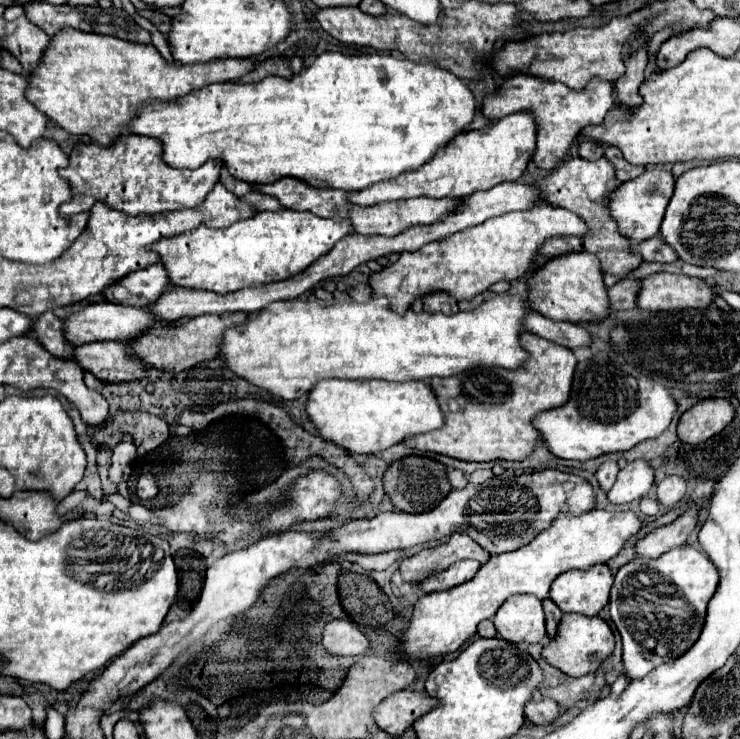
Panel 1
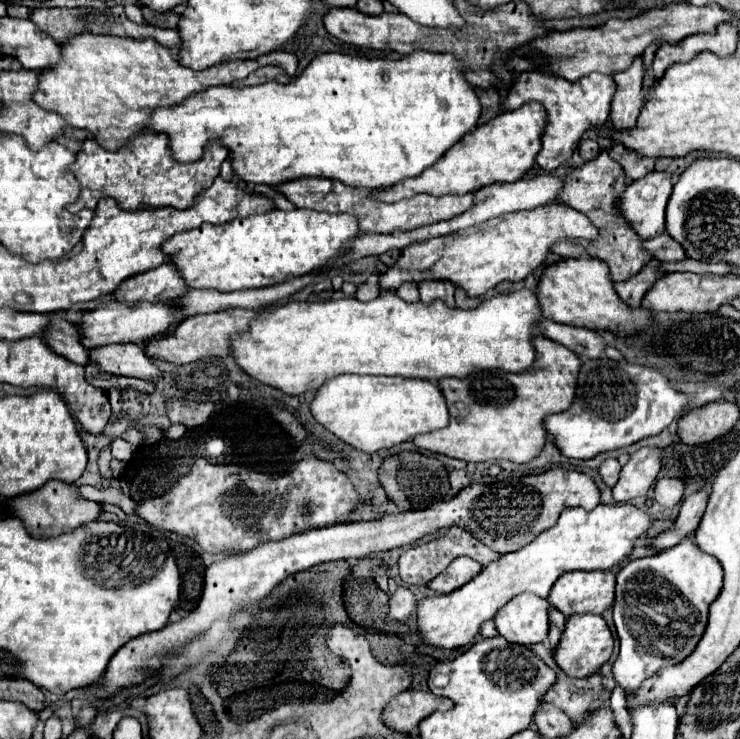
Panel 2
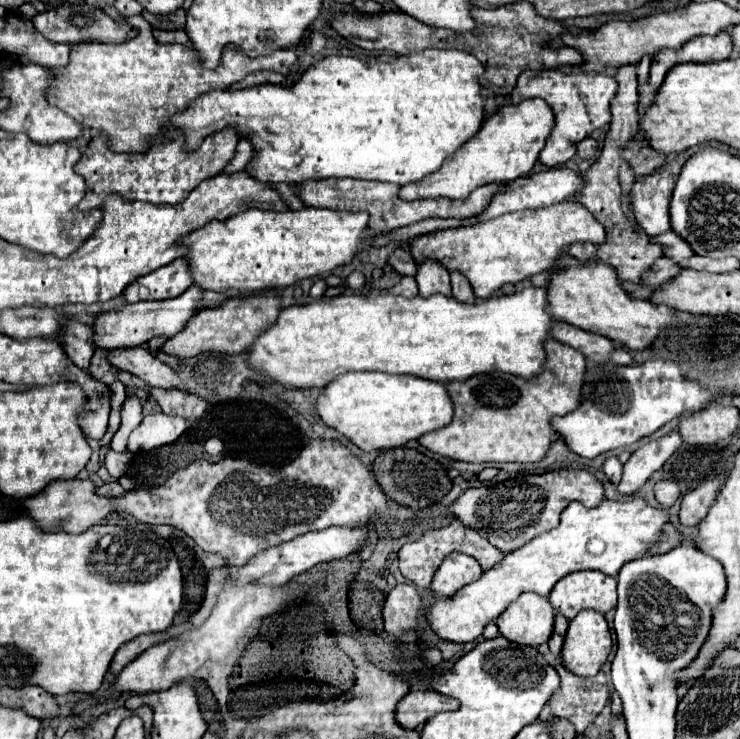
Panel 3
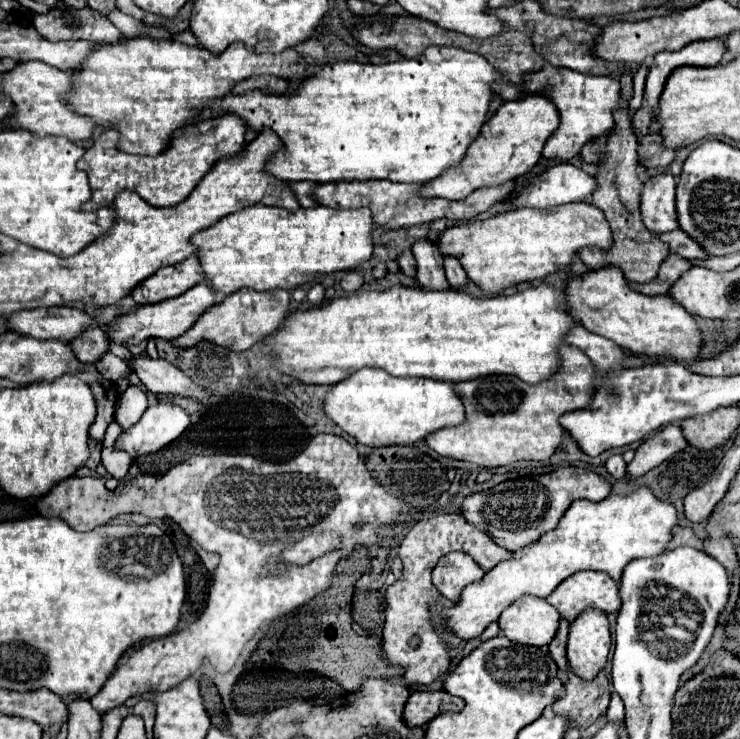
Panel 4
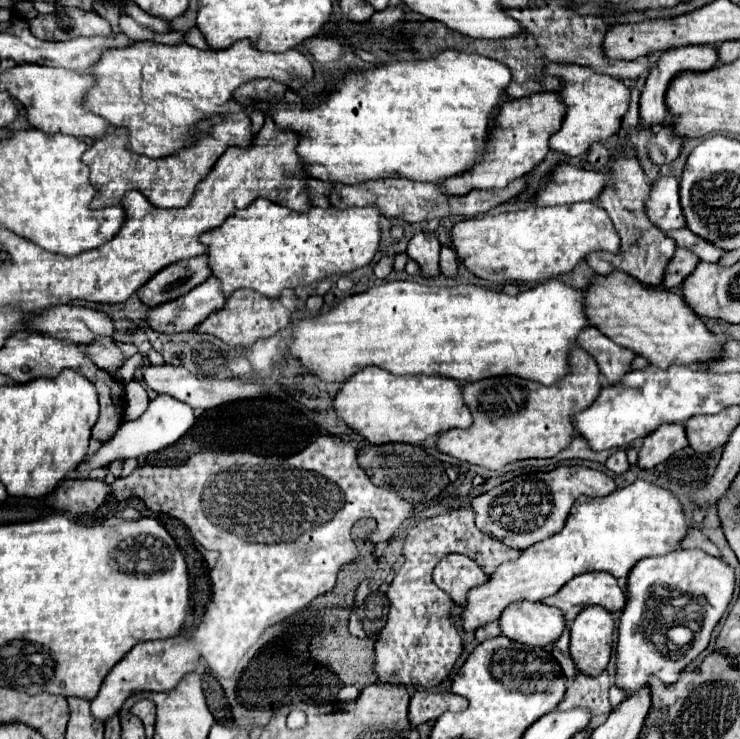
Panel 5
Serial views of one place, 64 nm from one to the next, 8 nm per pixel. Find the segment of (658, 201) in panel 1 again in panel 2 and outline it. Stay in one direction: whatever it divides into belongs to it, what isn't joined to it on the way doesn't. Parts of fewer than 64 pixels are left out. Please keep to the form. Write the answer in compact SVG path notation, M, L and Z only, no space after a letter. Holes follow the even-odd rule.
M648 172L644 178L630 182L620 194L620 214L628 226L642 238L652 238L664 232L666 204L672 194L670 172Z

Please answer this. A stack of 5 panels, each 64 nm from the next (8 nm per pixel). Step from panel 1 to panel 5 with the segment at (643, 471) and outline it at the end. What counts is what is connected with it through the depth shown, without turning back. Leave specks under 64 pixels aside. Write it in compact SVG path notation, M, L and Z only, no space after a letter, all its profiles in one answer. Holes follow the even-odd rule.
M664 424L656 432L644 438L642 448L638 450L638 466L642 470L654 468L660 462L668 460L676 450L686 448L686 430L682 424Z

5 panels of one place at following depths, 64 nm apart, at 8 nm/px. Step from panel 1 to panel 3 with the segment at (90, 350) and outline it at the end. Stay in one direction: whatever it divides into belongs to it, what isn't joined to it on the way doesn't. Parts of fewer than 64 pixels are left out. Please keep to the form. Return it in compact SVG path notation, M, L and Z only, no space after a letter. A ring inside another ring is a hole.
M132 346L132 348L116 348L108 352L108 362L124 372L130 372L142 378L150 386L158 388L182 388L180 376L166 364L162 364L148 348Z

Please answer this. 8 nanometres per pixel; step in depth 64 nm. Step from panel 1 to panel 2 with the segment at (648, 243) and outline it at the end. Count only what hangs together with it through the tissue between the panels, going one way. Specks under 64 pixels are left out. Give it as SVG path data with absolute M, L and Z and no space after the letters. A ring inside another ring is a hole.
M660 234L656 238L644 240L642 248L658 262L678 262L684 260L684 250L680 250L680 244L676 244L668 234Z

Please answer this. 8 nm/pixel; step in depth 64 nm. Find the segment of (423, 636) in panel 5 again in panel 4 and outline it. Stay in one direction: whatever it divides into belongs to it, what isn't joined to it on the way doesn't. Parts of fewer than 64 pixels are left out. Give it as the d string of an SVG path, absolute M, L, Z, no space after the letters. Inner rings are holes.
M442 514L442 516L430 518L430 520L422 520L410 528L408 536L402 540L400 550L398 550L398 556L402 560L404 578L386 590L386 610L384 610L386 622L384 622L384 644L382 644L386 660L394 666L406 668L404 678L410 684L414 684L414 682L430 684L438 676L442 676L450 666L450 658L446 652L448 646L438 638L436 630L432 628L432 624L428 620L428 606L432 602L442 600L442 596L436 592L436 588L430 582L430 574L432 574L434 566L438 564L438 560L452 550L468 552L480 564L480 568L486 572L492 570L498 562L512 556L512 552L496 546L490 540L490 536L476 530L472 524L468 526L468 522L464 520L462 514ZM412 636L420 638L420 644L416 648L410 646Z

